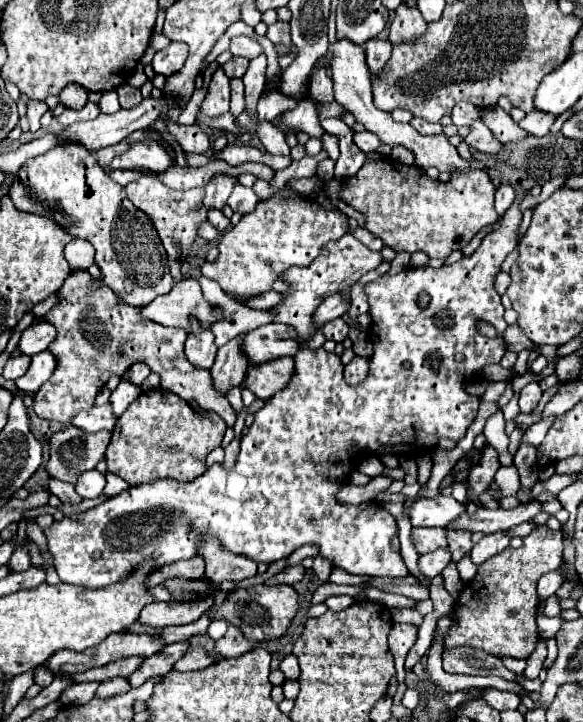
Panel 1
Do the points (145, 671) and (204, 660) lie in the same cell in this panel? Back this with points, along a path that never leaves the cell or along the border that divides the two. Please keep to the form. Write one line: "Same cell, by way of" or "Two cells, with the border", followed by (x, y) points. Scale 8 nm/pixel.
Two cells, with the border (173, 669), (173, 667), (181, 659), (184, 659), (184, 656), (187, 655), (188, 648), (190, 648), (190, 646), (193, 643)

